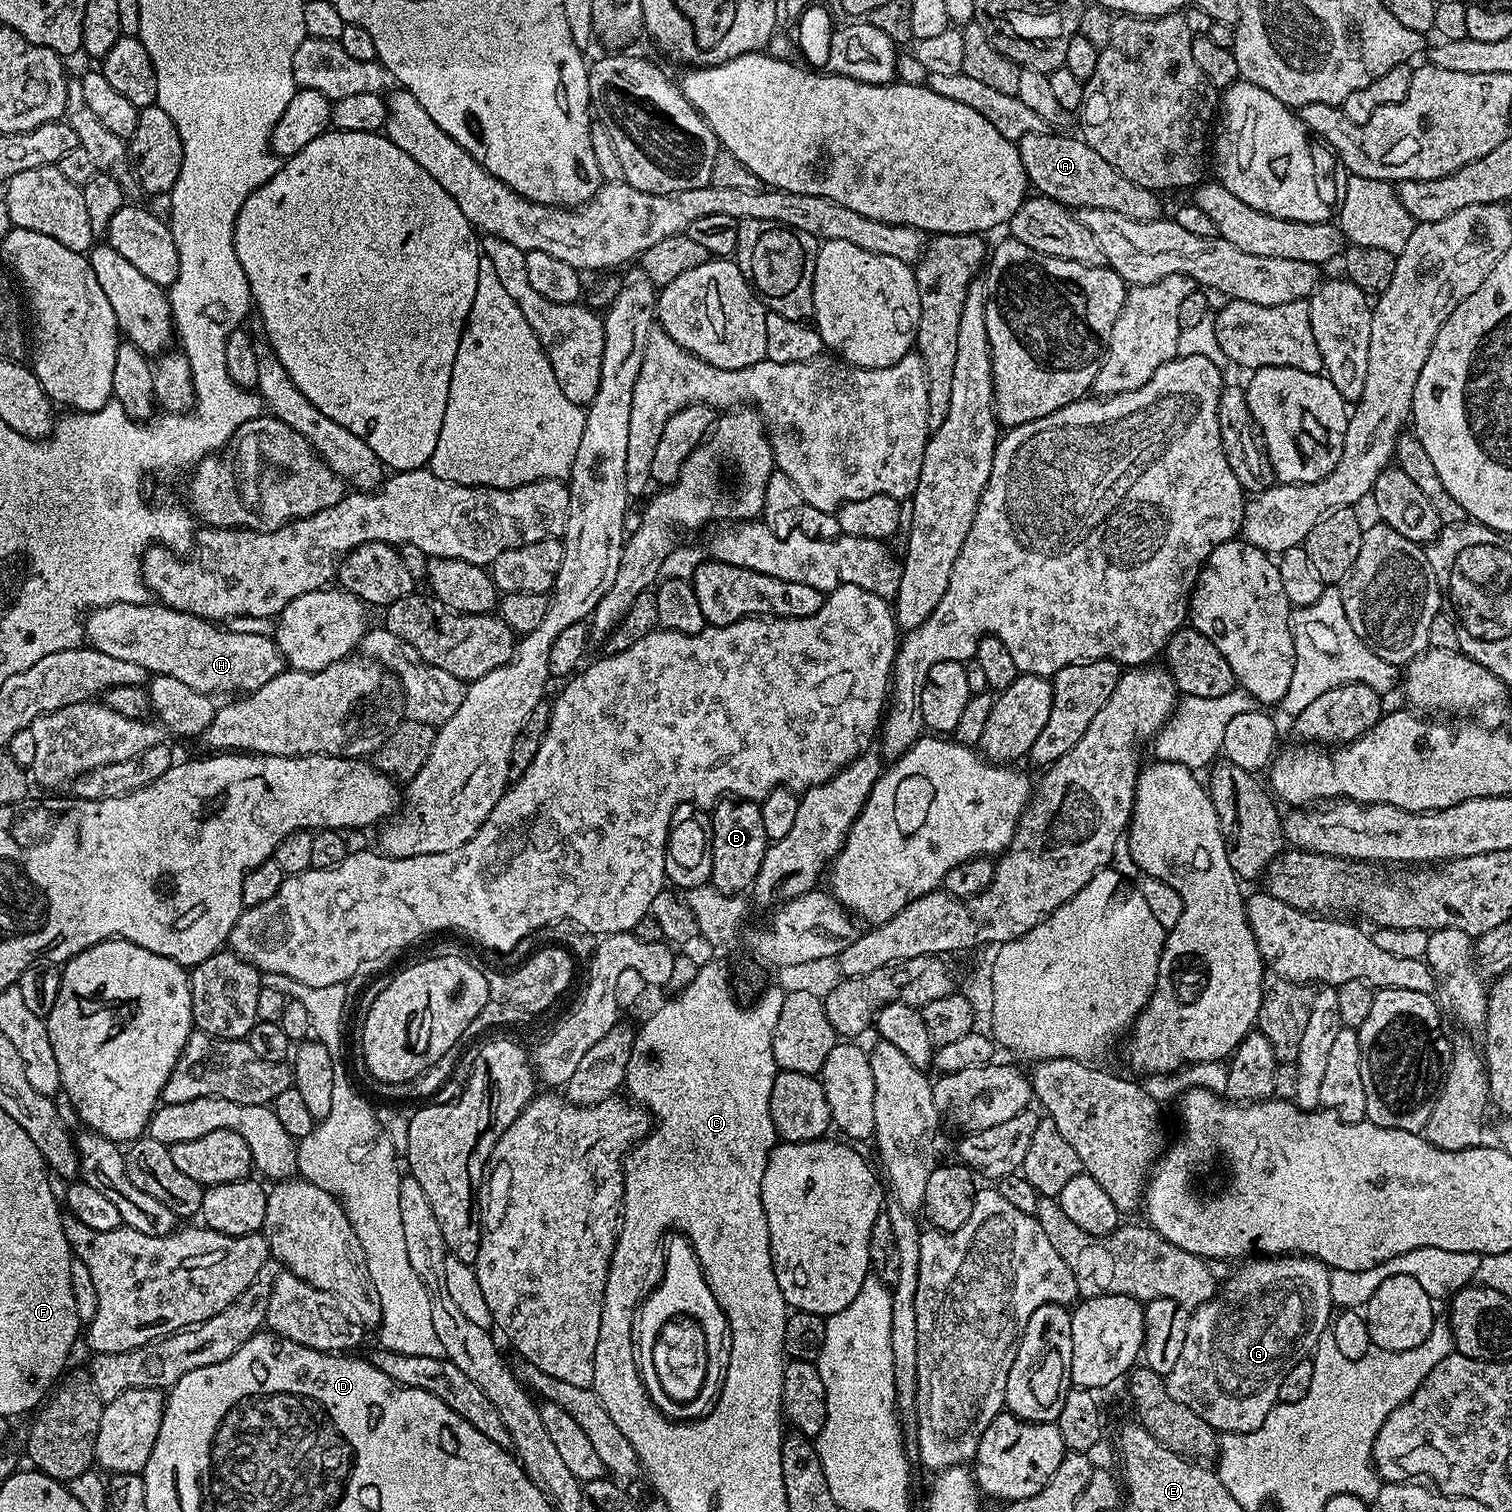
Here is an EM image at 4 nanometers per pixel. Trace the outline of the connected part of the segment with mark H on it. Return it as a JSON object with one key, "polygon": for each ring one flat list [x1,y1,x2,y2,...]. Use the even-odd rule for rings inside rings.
{"polygon":[[118,602,105,608,94,608,87,613,83,625,87,643,102,654,110,654,110,658,122,658,122,662,134,662,156,676,178,678,178,682,199,692,247,694,266,686,270,678,274,678,286,668,284,656,278,650,272,636,234,632,219,623,203,620,200,616,170,608,159,602,146,604]]}

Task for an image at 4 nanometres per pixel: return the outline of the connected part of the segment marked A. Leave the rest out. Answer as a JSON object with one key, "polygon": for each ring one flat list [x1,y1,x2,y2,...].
{"polygon":[[1045,130,1026,134,1018,141,1022,166,1028,175,1029,185,1039,195,1049,196,1072,210,1097,208,1126,214,1126,218,1131,220,1161,219,1161,197,1157,193,1151,188,1143,188,1130,182,1130,178,1122,178,1122,174,1118,174,1118,170,1114,170,1114,166,1110,166,1106,158,1094,154,1094,150,1090,150,1083,139,1075,135,1064,135,1068,134,1053,134]]}

